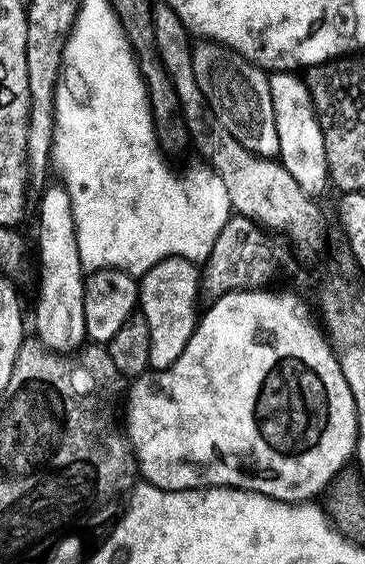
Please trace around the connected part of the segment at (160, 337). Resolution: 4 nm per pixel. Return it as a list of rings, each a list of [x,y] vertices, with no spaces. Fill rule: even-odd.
[[[172,255],[168,259],[158,261],[139,276],[140,297],[138,311],[146,317],[146,325],[150,325],[150,361],[152,371],[165,371],[182,357],[182,349],[190,341],[198,322],[196,302],[202,299],[200,290],[201,268],[195,267],[192,259],[182,259]]]

